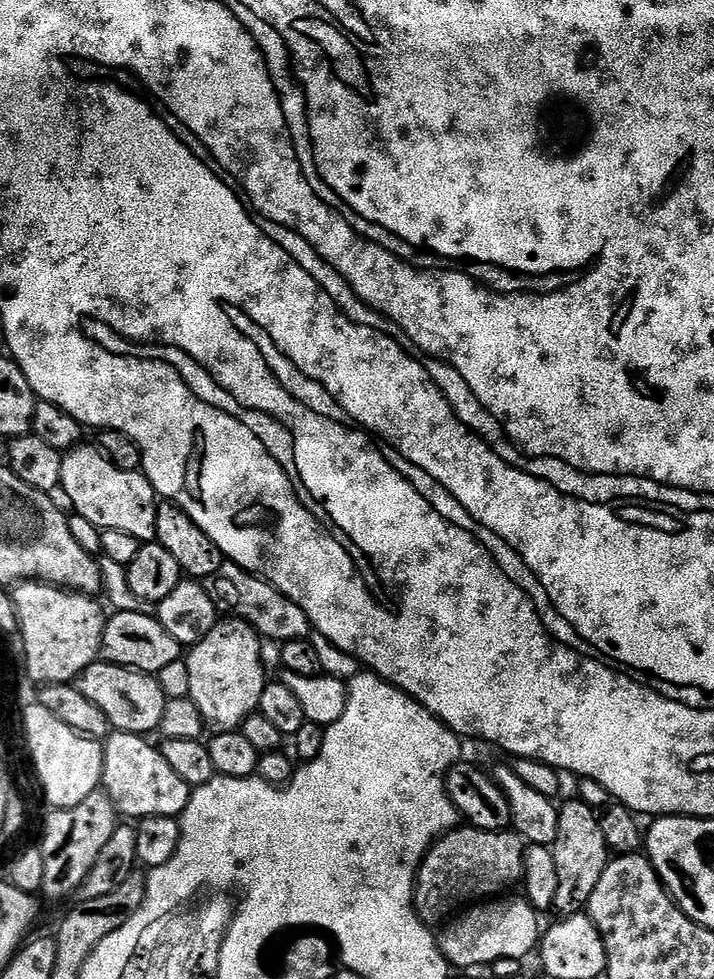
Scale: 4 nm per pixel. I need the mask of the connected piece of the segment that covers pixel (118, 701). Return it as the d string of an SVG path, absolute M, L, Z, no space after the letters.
M97 662L78 677L78 687L80 693L90 698L90 702L94 702L102 714L106 714L115 731L152 734L148 732L155 733L159 729L166 697L155 675L135 672L132 668L117 664Z

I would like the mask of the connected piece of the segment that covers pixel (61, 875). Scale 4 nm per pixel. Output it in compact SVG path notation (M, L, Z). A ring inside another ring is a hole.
M103 790L90 794L90 798L86 798L86 802L78 802L78 806L57 808L49 813L48 821L44 824L44 844L39 845L42 854L40 892L45 901L64 900L67 896L75 897L90 870L94 870L98 854L102 854L102 849L106 847L106 842L110 842L118 826L118 813L116 804Z

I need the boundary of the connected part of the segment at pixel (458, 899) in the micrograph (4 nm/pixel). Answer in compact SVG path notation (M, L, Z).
M476 830L471 834L473 836L468 836L465 840L455 840L455 835L452 834L437 839L420 865L414 903L417 914L429 926L443 925L457 910L485 898L499 897L507 893L504 892L507 888L512 888L515 884L517 887L524 879L526 841L519 832Z

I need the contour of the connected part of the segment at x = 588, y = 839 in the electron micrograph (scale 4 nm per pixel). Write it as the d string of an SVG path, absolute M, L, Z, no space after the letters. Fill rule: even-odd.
M579 798L568 800L559 805L558 834L556 843L551 845L554 866L558 870L558 888L554 890L552 908L560 911L561 917L575 916L587 905L598 878L610 859L610 849L602 834L601 817L597 809Z

